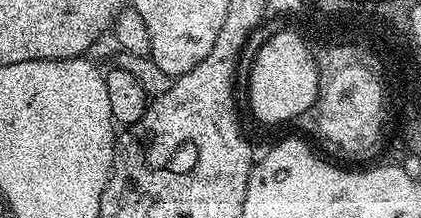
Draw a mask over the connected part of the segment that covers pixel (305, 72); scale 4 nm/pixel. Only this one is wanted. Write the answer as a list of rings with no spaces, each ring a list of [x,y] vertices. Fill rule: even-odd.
[[[275,32],[263,45],[259,48],[259,53],[255,56],[255,61],[251,64],[251,112],[263,124],[283,124],[286,120],[291,122],[298,121],[301,114],[305,114],[305,110],[309,110],[309,106],[313,106],[313,102],[319,96],[319,71],[315,65],[313,54],[307,49],[307,41],[301,35],[298,36],[295,32]]]

